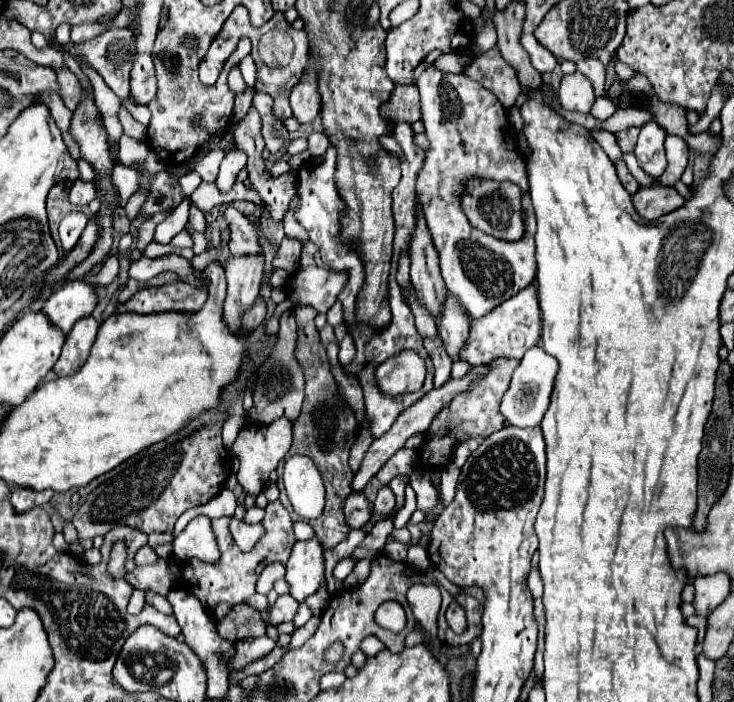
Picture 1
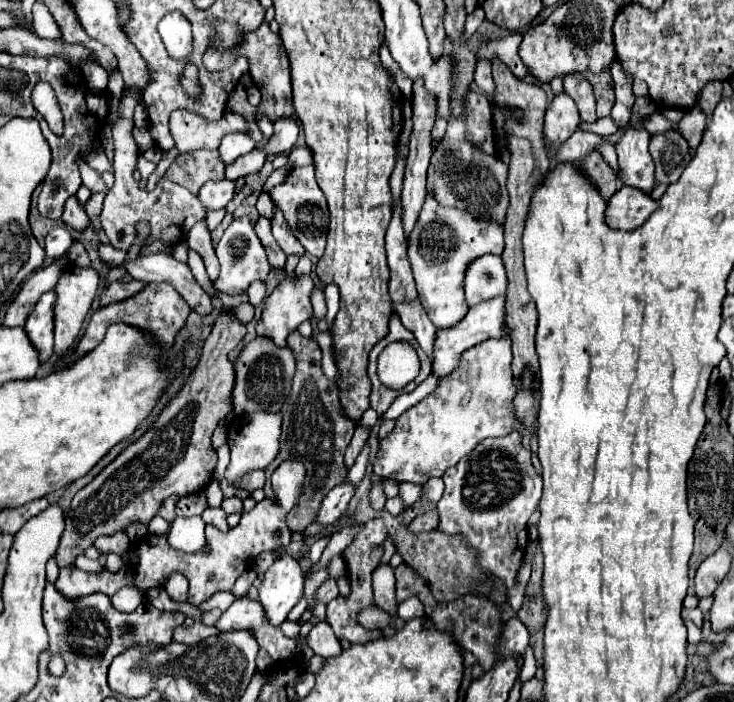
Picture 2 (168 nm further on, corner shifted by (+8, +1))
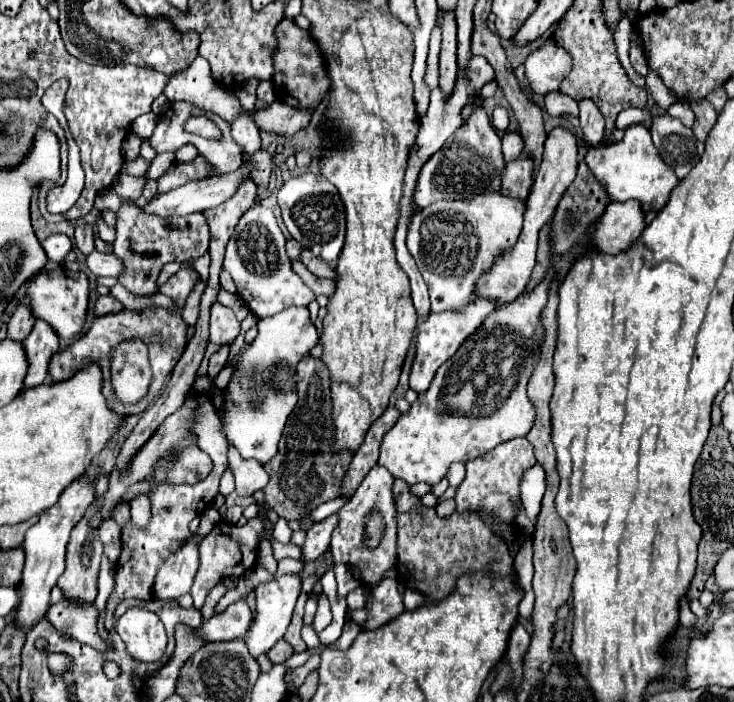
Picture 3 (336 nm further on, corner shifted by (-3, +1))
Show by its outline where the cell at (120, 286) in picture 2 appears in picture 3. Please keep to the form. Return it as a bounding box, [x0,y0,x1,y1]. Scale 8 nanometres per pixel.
[94,294,122,316]

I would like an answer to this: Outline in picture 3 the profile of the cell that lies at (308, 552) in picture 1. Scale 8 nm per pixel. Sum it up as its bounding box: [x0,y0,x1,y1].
[244,574,300,658]

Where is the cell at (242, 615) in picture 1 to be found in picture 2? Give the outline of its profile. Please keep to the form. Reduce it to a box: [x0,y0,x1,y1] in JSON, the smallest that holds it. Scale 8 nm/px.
[173,622,221,644]

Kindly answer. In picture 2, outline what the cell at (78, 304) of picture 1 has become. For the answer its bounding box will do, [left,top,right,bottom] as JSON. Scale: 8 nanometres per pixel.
[25,290,55,362]

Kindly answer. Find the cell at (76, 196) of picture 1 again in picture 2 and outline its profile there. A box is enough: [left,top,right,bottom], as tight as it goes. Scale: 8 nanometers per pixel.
[63,196,89,230]

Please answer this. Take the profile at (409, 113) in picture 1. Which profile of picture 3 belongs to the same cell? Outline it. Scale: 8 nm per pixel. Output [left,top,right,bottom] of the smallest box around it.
[438,12,458,94]

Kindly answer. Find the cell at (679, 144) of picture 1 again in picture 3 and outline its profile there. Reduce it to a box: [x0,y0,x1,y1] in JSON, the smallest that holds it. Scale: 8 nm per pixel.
[650,116,704,180]

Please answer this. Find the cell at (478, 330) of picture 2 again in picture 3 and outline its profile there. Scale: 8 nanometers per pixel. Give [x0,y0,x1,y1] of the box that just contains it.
[410,300,498,392]

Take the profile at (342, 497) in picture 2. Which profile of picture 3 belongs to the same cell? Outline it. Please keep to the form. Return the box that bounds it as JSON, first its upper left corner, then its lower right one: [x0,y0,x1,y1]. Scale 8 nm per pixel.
[300,514,338,564]

